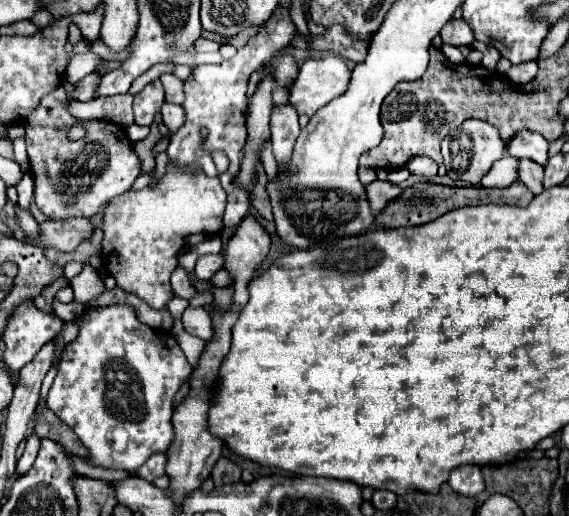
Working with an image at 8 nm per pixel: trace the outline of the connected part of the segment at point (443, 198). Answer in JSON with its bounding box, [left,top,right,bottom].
[375,180,533,228]

